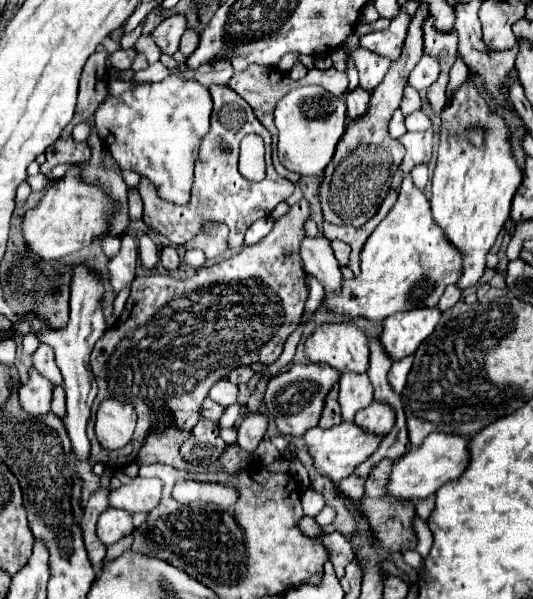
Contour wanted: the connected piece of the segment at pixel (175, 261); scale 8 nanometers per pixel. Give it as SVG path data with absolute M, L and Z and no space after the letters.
M162 248L162 254L160 254L160 262L166 270L178 270L180 266L180 258L178 258L178 252L174 248Z

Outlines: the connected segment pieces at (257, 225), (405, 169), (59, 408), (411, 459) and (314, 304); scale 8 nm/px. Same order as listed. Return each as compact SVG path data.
M264 216L262 220L256 220L248 230L246 230L246 236L244 236L244 244L256 244L260 242L268 232L270 228L274 228L274 218L272 216Z
M434 130L426 132L406 132L400 136L400 144L406 148L406 156L398 168L398 172L392 178L392 190L400 190L404 174L408 174L416 164L428 164L434 152Z
M56 386L54 396L52 396L52 412L60 418L66 416L66 398L64 398L64 388Z
M442 434L426 436L422 446L410 448L404 456L400 456L392 464L392 474L386 484L388 496L396 500L420 500L434 494L442 484L456 480L464 472L464 466L468 462L466 444L468 440L462 440L460 436L442 436Z
M306 273L306 284L308 287L308 298L305 303L302 320L309 321L310 315L321 308L321 302L325 296L325 291L321 283L309 273Z

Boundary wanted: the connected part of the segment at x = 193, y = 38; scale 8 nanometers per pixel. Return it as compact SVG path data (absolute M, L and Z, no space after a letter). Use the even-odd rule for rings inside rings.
M186 30L182 36L182 42L180 42L180 52L190 56L198 48L198 40L200 40L200 36L196 30Z

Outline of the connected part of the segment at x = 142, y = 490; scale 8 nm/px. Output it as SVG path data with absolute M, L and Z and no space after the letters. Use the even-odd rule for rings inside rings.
M134 478L132 484L110 490L108 502L112 508L134 512L150 512L162 496L162 480L158 478Z

